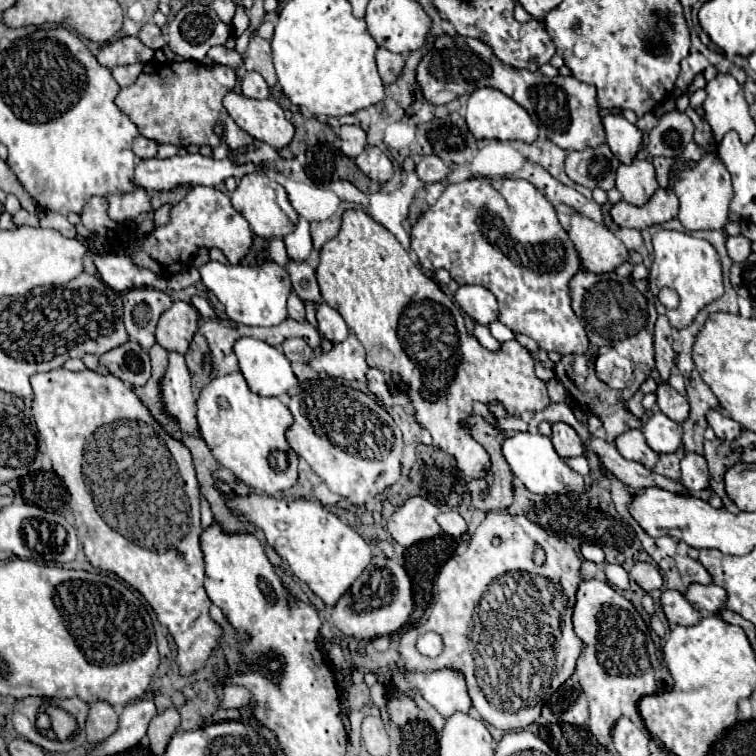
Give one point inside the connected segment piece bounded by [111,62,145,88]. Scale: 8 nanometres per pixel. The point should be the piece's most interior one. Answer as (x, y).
(124, 75)

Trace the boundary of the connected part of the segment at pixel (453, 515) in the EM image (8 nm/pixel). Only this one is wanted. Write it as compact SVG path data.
M449 510L449 512L439 514L437 522L439 522L439 526L441 526L443 533L447 534L447 536L453 536L453 538L461 536L463 532L467 532L468 529L465 520L461 518L461 514L455 512L455 510Z

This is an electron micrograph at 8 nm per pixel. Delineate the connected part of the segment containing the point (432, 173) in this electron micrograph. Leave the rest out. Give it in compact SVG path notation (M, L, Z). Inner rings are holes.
M423 156L421 162L417 162L415 172L417 172L417 176L419 176L425 184L431 184L431 182L441 182L441 180L445 180L445 178L449 176L451 168L445 166L439 156Z

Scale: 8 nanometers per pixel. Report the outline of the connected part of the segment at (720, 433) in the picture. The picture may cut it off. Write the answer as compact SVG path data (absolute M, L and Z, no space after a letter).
M719 408L707 412L707 422L709 422L709 428L713 428L715 436L721 440L731 442L741 434L741 426L735 420L731 420L727 414L723 414Z

